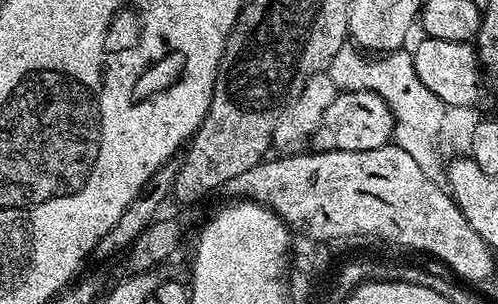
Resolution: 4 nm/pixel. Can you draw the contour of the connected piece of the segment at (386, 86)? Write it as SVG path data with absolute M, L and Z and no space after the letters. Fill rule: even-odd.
M346 43L329 64L327 72L342 92L369 90L379 94L392 111L392 142L414 159L427 179L439 186L446 184L447 173L444 160L441 161L439 139L447 106L420 82L419 75L415 72L413 56L408 50L400 49L380 57L368 57L356 46Z

